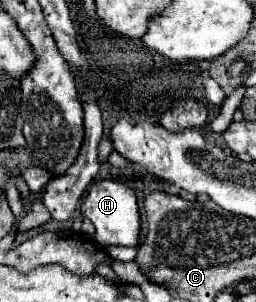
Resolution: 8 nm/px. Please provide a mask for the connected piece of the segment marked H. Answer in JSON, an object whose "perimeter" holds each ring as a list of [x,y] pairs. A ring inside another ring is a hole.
{"perimeter":[[[100,179],[92,183],[84,203],[82,203],[82,215],[88,217],[94,227],[94,241],[102,247],[108,245],[122,245],[122,247],[136,247],[140,239],[140,211],[136,203],[136,193],[126,183],[118,183],[112,179]]]}

